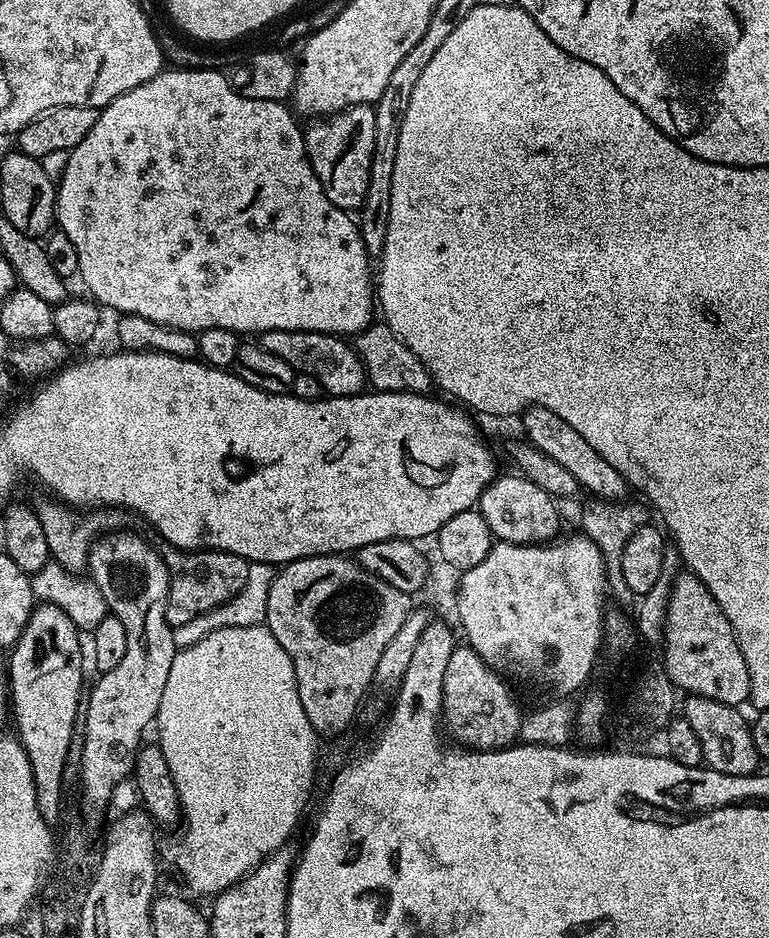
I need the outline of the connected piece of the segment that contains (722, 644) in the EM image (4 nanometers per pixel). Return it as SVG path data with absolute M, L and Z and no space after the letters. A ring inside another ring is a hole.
M691 570L681 571L672 582L664 623L663 648L665 674L681 693L684 691L688 696L701 696L733 706L743 705L748 700L750 674L734 630L726 614L722 614L722 606L714 602L714 594L706 590L704 583Z

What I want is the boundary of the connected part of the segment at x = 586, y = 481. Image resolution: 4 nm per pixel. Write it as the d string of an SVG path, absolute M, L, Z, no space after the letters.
M533 404L532 407L524 409L522 419L525 432L523 435L527 442L568 470L584 492L592 492L588 494L613 502L623 501L627 497L624 495L630 492L630 485L624 476L618 474L618 470L614 470L614 466L610 466L610 462L606 462L606 458L602 458L602 454L598 454L598 450L594 450L594 446L590 446L590 442L586 442L586 438L582 438L582 434L578 434L574 426L570 426L570 422L562 422L562 418L554 414L554 410L546 410L546 406Z

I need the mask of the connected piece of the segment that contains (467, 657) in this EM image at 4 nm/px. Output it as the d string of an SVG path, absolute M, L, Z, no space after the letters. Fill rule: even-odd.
M457 643L456 649L450 654L450 662L446 662L446 674L442 674L442 710L440 711L443 727L448 727L449 734L456 739L453 741L459 742L465 748L477 748L480 752L489 752L495 748L507 748L517 741L520 734L522 711L520 712L520 704L516 701L516 696L512 693L512 688L508 684L511 683L501 676L499 672L495 672L474 649L468 647L467 643Z

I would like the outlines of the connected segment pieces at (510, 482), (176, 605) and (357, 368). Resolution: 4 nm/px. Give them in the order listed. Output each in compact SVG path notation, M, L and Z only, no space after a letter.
M521 474L514 476L497 475L491 484L482 490L478 501L478 511L486 518L493 537L497 541L510 544L539 544L557 539L556 531L560 528L560 512L556 509L557 501L550 493L535 485Z
M164 544L162 555L168 572L166 622L172 629L227 603L243 589L248 575L249 561L242 559L238 554L185 550L175 548L173 544Z
M274 330L259 333L258 343L270 350L270 354L278 354L278 358L282 358L282 362L289 364L295 372L318 378L321 389L328 396L358 396L365 391L364 363L347 339L332 336L328 332Z

